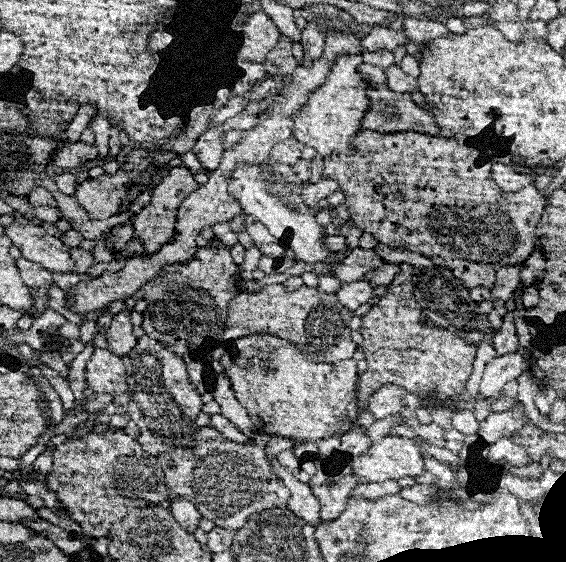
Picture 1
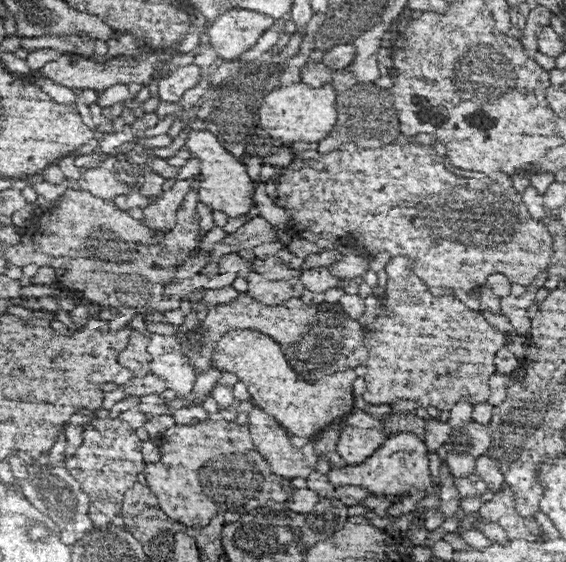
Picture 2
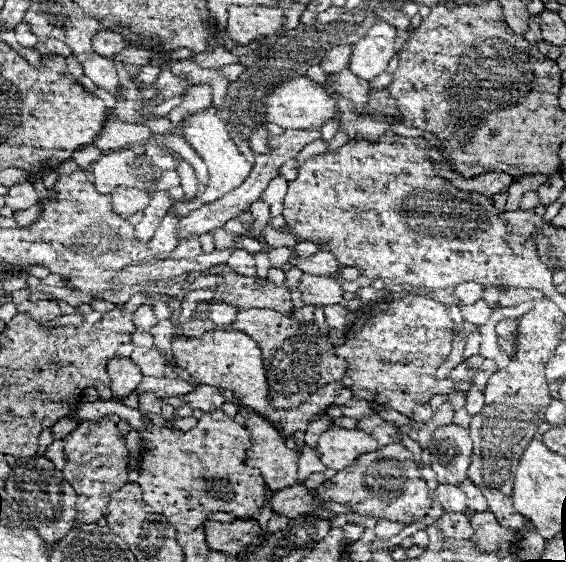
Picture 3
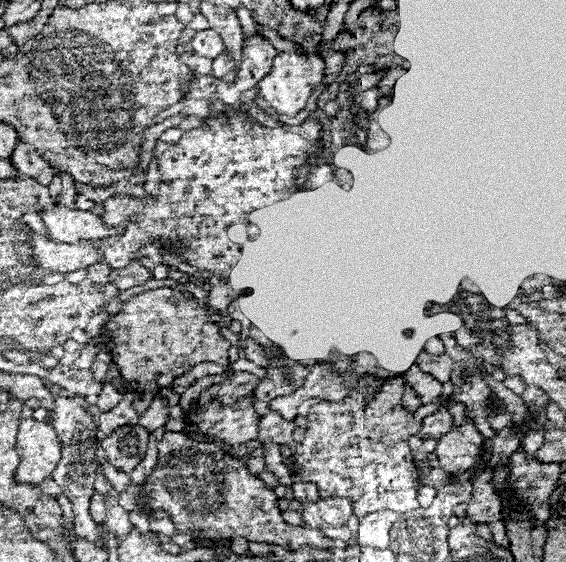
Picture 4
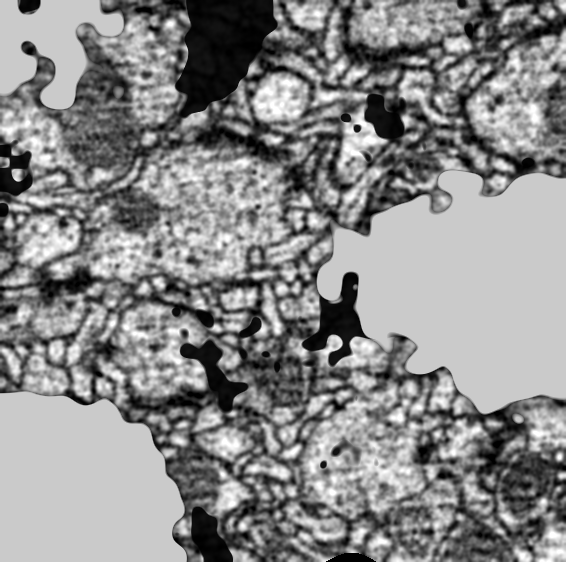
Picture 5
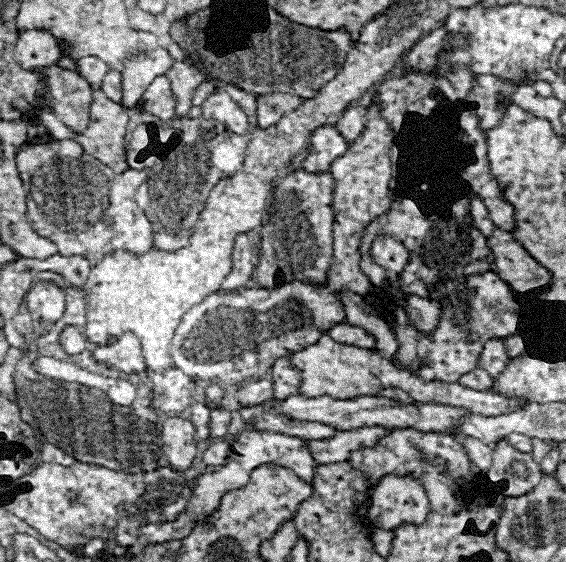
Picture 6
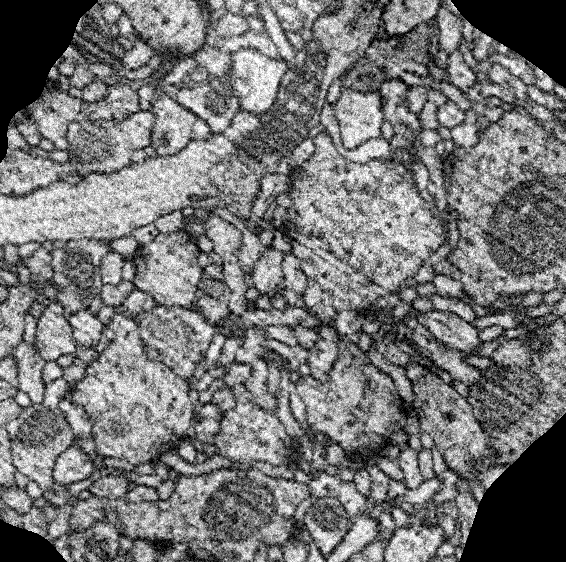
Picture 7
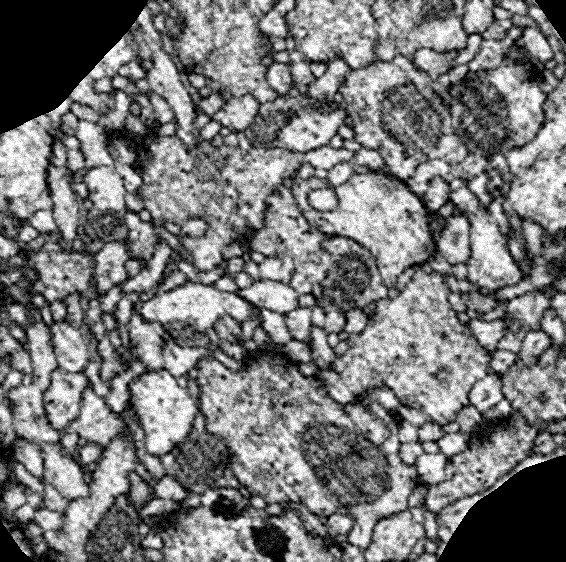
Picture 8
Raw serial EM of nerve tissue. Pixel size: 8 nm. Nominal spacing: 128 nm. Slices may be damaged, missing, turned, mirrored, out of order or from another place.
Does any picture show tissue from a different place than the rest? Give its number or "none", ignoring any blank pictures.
6

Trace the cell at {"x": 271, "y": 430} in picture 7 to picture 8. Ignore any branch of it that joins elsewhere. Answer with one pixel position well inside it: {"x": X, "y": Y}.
{"x": 454, "y": 246}

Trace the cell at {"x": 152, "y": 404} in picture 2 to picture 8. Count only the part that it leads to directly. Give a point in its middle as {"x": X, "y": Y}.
{"x": 301, "y": 71}

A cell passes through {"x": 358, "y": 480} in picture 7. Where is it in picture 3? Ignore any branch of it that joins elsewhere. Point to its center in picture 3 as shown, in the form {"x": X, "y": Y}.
{"x": 475, "y": 402}

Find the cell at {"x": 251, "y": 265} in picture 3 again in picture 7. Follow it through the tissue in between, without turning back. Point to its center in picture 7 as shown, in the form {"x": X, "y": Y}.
{"x": 275, "y": 185}

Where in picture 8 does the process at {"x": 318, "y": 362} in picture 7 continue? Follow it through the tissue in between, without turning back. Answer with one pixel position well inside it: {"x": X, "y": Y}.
{"x": 279, "y": 296}

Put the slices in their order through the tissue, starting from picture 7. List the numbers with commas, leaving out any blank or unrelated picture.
7, 4, 5, 3, 2, 8, 1

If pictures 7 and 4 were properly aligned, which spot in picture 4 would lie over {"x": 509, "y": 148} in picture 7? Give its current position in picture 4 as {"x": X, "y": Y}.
{"x": 149, "y": 41}

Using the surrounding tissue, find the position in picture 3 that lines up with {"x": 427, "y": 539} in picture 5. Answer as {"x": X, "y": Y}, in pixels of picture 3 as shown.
{"x": 138, "y": 539}

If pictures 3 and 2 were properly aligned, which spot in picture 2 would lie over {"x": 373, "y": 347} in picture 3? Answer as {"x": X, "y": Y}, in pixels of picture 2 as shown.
{"x": 386, "y": 343}

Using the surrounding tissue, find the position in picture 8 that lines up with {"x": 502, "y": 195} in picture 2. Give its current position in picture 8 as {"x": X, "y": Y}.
{"x": 333, "y": 497}

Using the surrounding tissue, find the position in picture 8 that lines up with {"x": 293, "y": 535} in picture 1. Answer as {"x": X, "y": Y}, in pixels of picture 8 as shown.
{"x": 496, "y": 143}

